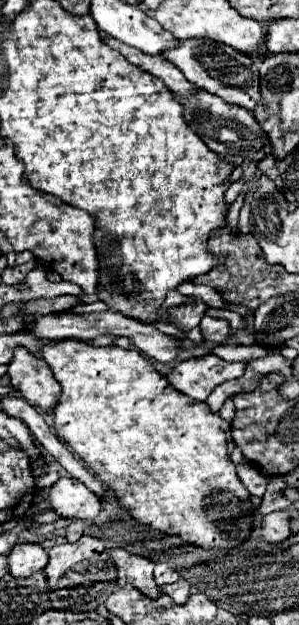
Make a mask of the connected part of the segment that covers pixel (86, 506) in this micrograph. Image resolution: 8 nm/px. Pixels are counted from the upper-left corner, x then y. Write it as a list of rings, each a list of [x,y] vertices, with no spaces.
[[[60,477],[48,491],[50,509],[64,519],[92,521],[100,513],[100,499],[78,479]]]

